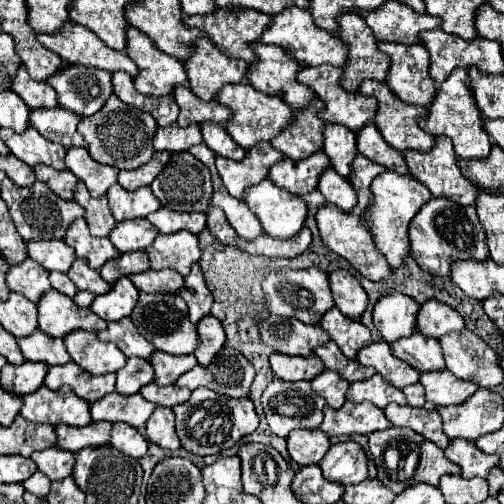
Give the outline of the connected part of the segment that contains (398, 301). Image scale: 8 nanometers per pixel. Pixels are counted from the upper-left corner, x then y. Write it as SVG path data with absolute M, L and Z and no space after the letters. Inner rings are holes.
M400 291L382 295L374 305L374 325L380 335L392 343L400 337L408 337L416 329L416 315L420 305Z

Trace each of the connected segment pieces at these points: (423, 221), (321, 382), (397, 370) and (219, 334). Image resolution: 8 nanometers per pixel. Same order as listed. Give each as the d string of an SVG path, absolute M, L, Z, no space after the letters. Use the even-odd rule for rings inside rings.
M432 197L418 211L418 215L410 221L408 235L410 235L412 257L416 259L420 269L424 269L432 275L446 277L450 273L450 263L458 261L458 259L474 259L474 261L488 259L486 237L484 237L480 221L476 217L474 205L462 207L450 199Z
M322 371L322 375L318 375L316 379L312 379L312 389L326 399L326 403L332 409L338 409L344 405L346 401L346 389L348 389L348 381L342 379L336 371Z
M386 341L362 347L356 359L364 367L374 367L376 373L380 373L388 383L392 383L398 389L404 389L406 385L412 385L420 379L420 373L414 371L408 363L404 363L398 357L392 357L390 345Z
M206 315L196 325L196 329L198 329L200 339L198 339L198 349L194 351L194 355L198 363L206 367L212 363L212 359L224 345L224 329L222 329L222 323L214 315Z

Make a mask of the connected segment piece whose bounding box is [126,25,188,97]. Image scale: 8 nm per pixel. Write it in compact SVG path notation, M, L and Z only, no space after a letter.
M130 25L126 29L126 55L138 65L134 85L142 95L172 95L176 85L188 81L182 61L156 49L138 29Z

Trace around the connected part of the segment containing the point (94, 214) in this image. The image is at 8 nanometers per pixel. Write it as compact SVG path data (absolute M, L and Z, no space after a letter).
M78 181L76 189L74 189L74 197L72 197L78 205L82 205L86 209L86 223L90 227L90 233L94 237L108 237L108 233L114 229L116 219L112 217L110 209L108 209L108 201L106 197L90 197L88 189L84 187L82 181Z

